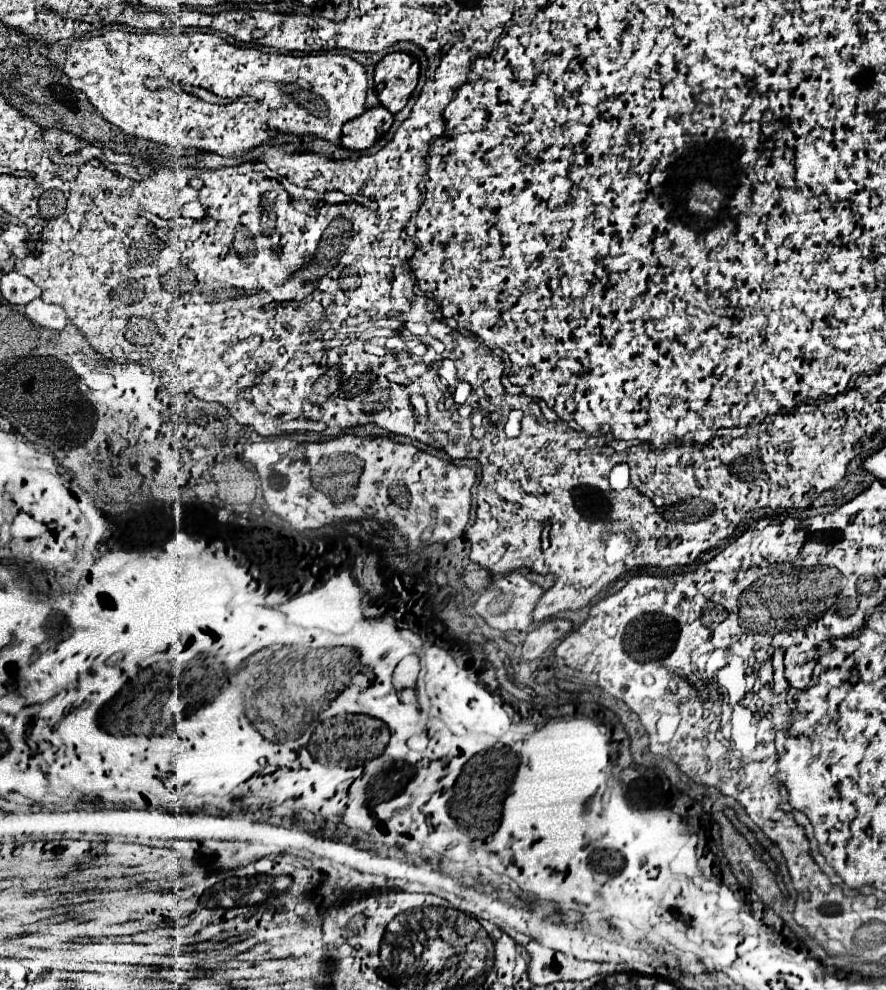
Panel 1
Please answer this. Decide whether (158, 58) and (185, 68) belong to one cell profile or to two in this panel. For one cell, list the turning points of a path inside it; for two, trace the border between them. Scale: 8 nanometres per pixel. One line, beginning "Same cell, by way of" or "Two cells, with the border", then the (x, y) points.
Same cell, by way of (170, 69)

